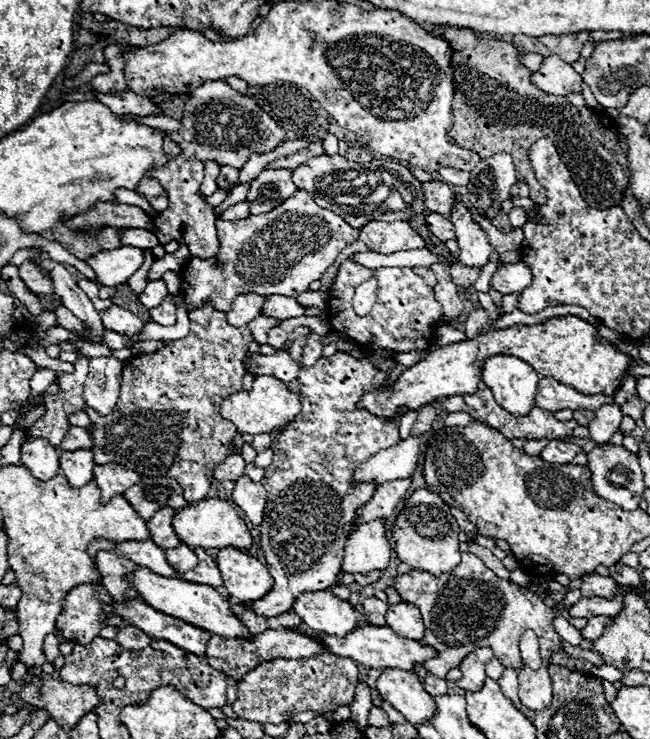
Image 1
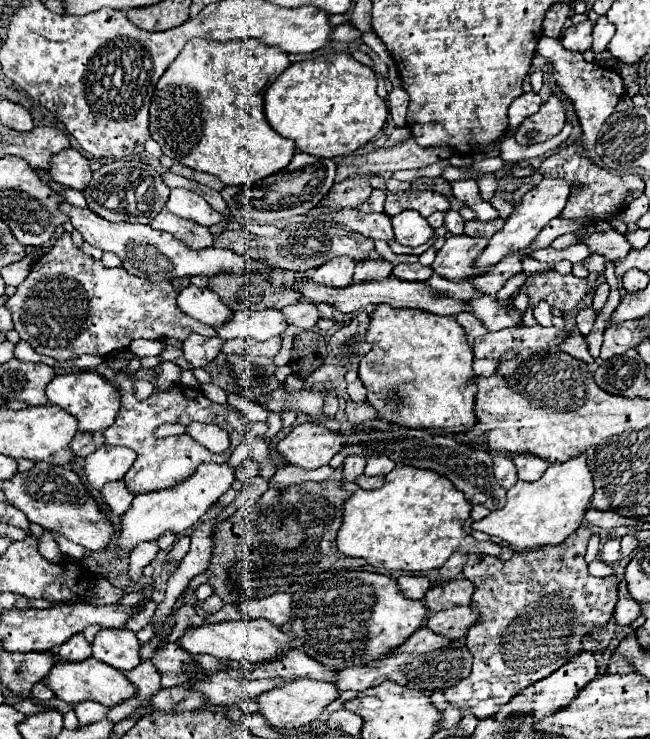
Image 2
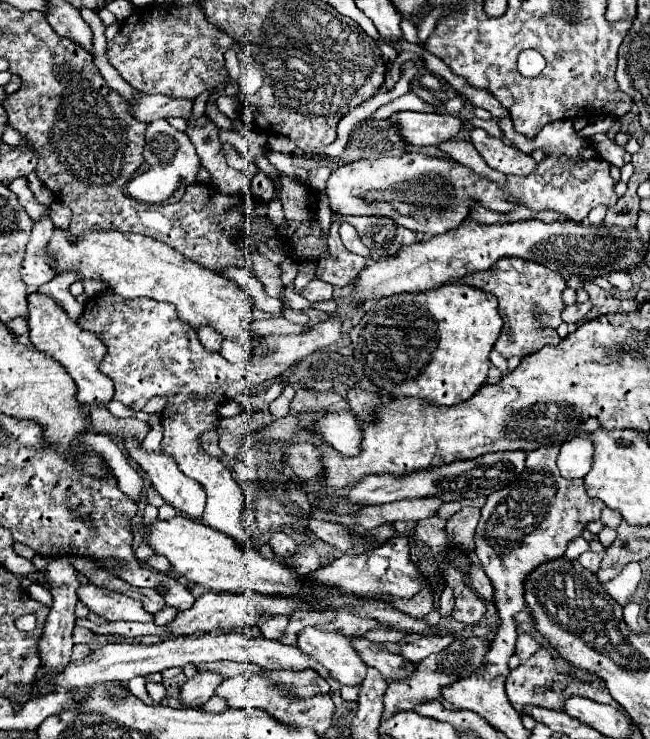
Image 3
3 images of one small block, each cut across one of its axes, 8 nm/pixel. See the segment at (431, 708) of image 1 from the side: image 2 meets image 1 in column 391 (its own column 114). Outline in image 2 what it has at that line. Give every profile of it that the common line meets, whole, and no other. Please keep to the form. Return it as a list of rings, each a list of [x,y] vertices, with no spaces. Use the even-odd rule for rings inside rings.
[[[54,654],[52,658],[54,658],[54,666],[50,674],[44,678],[44,684],[56,694],[56,698],[68,704],[98,700],[104,706],[114,706],[124,698],[132,696],[132,684],[124,680],[124,674],[120,670],[112,670],[112,666],[104,666],[104,662],[96,662],[96,658],[86,658],[82,662],[66,662],[60,660],[58,654]]]

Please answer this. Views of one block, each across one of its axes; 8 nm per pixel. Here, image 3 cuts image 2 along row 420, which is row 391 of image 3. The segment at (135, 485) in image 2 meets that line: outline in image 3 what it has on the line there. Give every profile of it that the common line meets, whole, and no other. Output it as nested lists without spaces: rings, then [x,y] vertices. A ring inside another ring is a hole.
[[[104,290],[100,292],[96,298],[92,296],[86,306],[84,306],[84,314],[78,318],[80,328],[86,328],[90,332],[94,332],[106,346],[106,356],[100,362],[100,370],[114,382],[114,400],[120,400],[124,406],[138,410],[144,406],[144,402],[148,402],[152,396],[168,396],[170,402],[162,412],[162,426],[164,426],[164,438],[162,438],[162,448],[166,454],[170,454],[178,468],[190,476],[192,480],[200,482],[202,488],[206,490],[206,510],[204,510],[204,524],[208,524],[214,530],[220,530],[224,534],[228,534],[230,538],[238,540],[240,544],[248,542],[248,532],[244,528],[244,508],[246,508],[246,500],[242,494],[242,488],[236,484],[236,480],[232,478],[230,470],[218,460],[208,456],[202,448],[200,448],[200,436],[206,430],[216,430],[218,426],[218,408],[222,404],[226,404],[228,400],[234,400],[238,394],[248,392],[252,386],[262,384],[266,380],[272,380],[276,376],[282,376],[290,364],[296,364],[300,358],[312,354],[318,348],[326,348],[334,342],[340,340],[340,320],[336,316],[330,316],[326,322],[320,322],[314,328],[308,328],[304,334],[300,336],[268,336],[266,340],[262,340],[260,348],[264,348],[264,352],[256,350],[252,354],[252,358],[248,362],[242,364],[230,364],[228,360],[224,360],[220,354],[216,352],[208,352],[200,340],[198,334],[192,326],[188,326],[186,322],[182,322],[176,314],[176,308],[172,308],[172,304],[168,302],[156,302],[150,298],[136,298],[136,300],[124,300],[122,296],[116,296],[112,290]],[[266,352],[272,352],[270,356]],[[192,394],[198,394],[198,398],[194,400]],[[210,400],[210,402],[208,402]]]

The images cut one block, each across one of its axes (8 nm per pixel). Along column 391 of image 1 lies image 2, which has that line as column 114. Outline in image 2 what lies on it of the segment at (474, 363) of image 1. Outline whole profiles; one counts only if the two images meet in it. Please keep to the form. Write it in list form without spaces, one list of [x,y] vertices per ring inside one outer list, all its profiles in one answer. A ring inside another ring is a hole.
[[[78,372],[78,374],[66,374],[66,376],[56,376],[48,388],[48,402],[54,406],[60,406],[68,414],[72,414],[78,420],[78,432],[98,432],[106,430],[112,426],[118,408],[120,408],[120,394],[116,386],[108,380],[104,380],[96,372]]]

